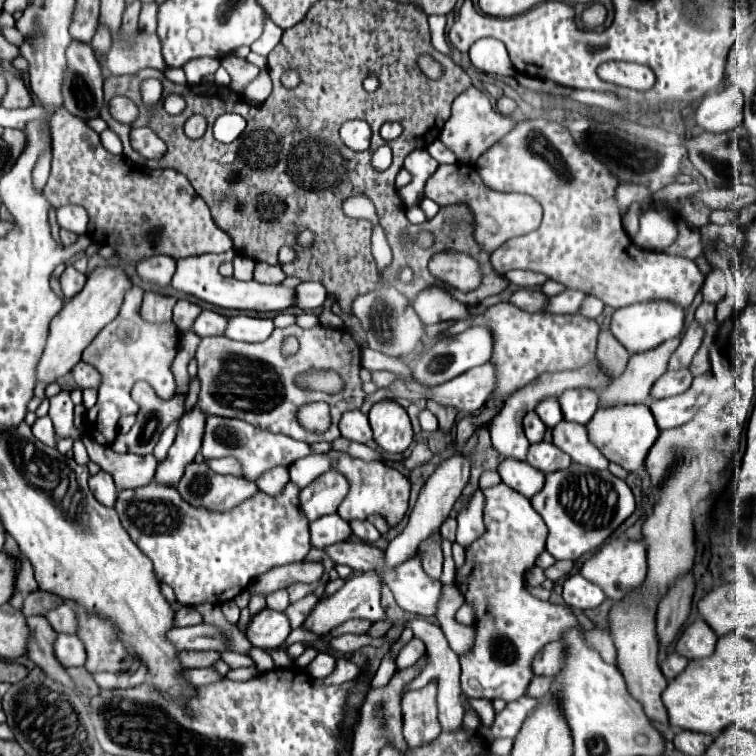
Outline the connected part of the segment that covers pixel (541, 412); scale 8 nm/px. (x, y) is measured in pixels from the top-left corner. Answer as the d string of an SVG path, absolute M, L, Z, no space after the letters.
M546 397L546 401L540 401L538 403L538 409L534 409L534 411L544 421L544 425L550 427L550 429L564 419L562 417L562 411L560 411L560 403L558 403L556 397Z

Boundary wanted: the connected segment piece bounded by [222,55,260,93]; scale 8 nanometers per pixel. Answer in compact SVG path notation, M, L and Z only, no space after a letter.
M234 55L222 57L222 67L230 73L230 77L232 77L230 89L234 89L236 93L242 93L242 89L246 89L246 85L250 81L254 81L258 71L260 71L258 67L250 65L246 59L238 59Z

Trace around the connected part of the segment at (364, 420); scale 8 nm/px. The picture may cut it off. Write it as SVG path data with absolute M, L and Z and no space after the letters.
M350 411L350 413L342 415L340 433L348 441L356 441L356 443L368 443L372 439L372 429L370 429L368 417L360 411Z

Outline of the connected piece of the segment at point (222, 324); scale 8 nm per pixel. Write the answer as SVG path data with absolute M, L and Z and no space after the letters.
M202 311L198 315L198 319L194 321L192 331L200 337L208 337L208 335L224 335L226 331L226 321L228 317L216 313L216 311Z

